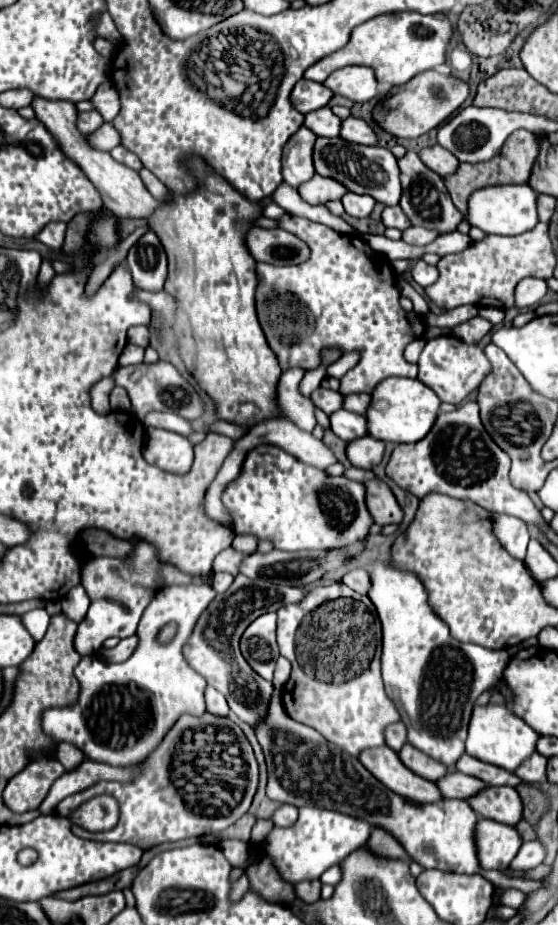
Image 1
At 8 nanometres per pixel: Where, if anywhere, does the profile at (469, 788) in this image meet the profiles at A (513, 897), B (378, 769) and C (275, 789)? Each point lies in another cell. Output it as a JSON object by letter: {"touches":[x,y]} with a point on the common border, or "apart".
{"A":"apart","B":{"touches":[440,789]},"C":{"touches":[456,798]}}

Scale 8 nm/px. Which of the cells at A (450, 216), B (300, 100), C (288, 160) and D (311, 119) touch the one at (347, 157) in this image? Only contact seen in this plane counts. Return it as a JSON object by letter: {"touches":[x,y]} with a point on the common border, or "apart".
{"A":{"touches":[399,180]},"B":"apart","C":{"touches":[312,155]},"D":{"touches":[328,137]}}

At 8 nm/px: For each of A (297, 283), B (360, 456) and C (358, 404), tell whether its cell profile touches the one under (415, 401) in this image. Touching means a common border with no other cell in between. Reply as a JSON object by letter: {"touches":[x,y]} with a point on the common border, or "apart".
{"A":{"touches":[392,376]},"B":{"touches":[377,438]},"C":{"touches":[369,404]}}

